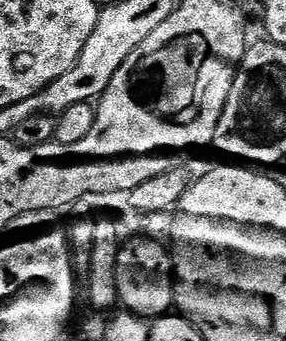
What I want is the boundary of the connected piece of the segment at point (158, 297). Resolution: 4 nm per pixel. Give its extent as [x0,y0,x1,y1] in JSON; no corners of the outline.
[115,238,176,316]

